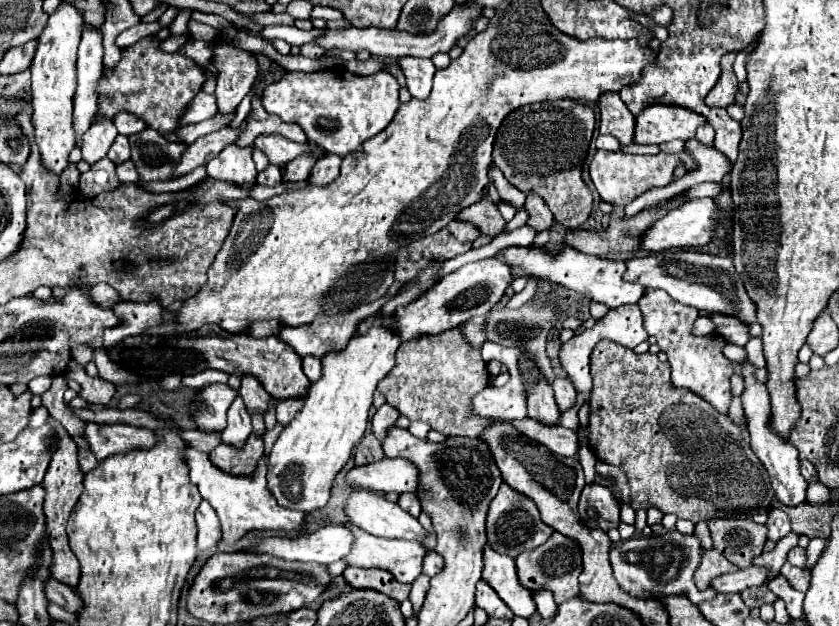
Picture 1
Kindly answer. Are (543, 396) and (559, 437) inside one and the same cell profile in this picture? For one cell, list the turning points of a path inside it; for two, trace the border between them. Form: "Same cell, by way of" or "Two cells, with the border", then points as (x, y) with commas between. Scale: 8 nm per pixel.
Two cells, with the border (527, 417), (533, 418), (535, 421), (538, 421), (541, 425), (546, 425), (547, 427), (551, 428), (560, 425)

